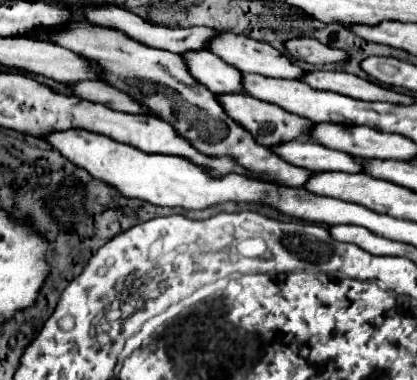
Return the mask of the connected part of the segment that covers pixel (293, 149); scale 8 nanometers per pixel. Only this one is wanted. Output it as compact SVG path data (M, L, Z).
M292 140L288 144L272 146L272 150L278 156L282 156L286 162L300 168L316 170L316 172L352 172L352 174L364 172L362 162L356 160L354 156L340 150L324 148L314 140L308 140L308 142Z

